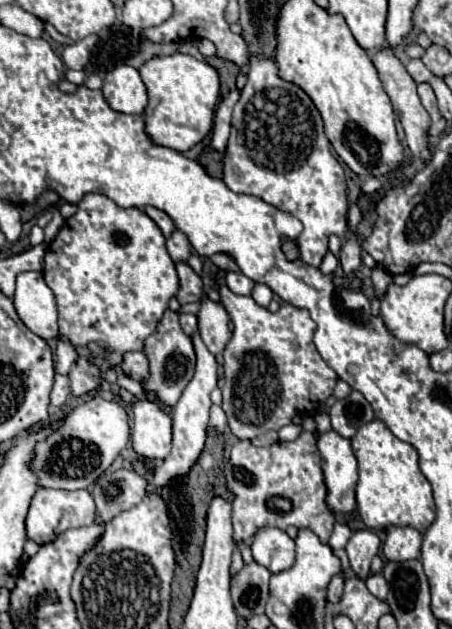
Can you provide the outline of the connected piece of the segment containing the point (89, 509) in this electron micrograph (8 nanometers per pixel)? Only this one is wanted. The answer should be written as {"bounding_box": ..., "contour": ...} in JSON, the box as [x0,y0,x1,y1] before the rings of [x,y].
{"bounding_box":[26,489,96,545],"contour":[[[38,489],[32,497],[28,517],[26,517],[26,533],[38,545],[54,541],[60,533],[74,527],[88,527],[96,521],[96,505],[92,495],[84,491],[56,491],[56,489]]]}

